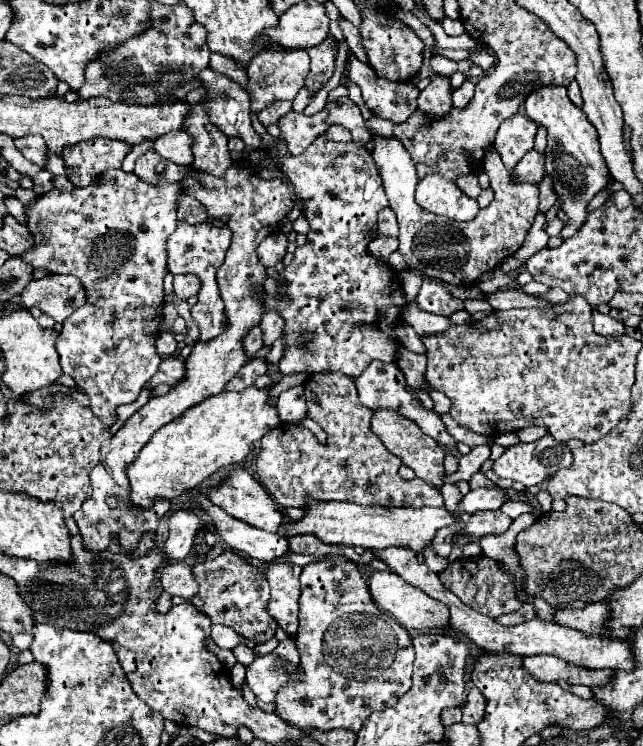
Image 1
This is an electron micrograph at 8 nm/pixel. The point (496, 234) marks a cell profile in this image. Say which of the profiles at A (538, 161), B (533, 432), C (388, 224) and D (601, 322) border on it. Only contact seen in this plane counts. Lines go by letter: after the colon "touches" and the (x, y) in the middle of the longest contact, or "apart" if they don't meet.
A: touches (527, 182)
B: apart
C: touches (396, 220)
D: apart

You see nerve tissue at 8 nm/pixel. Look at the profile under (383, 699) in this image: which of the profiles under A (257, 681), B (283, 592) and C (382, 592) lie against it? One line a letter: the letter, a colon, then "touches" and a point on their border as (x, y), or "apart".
A: touches (298, 657)
B: touches (298, 602)
C: touches (383, 609)

